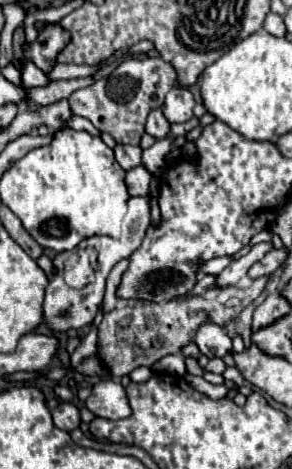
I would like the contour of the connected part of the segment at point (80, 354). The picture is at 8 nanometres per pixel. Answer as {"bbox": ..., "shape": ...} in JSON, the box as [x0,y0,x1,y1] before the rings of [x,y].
{"bbox":[70,304,103,368],"shape":[[[103,304],[99,306],[99,314],[95,316],[95,320],[92,322],[90,332],[70,356],[70,364],[73,368],[76,368],[85,358],[96,353],[98,340],[97,326],[99,322],[101,322],[101,318],[103,318]]]}

